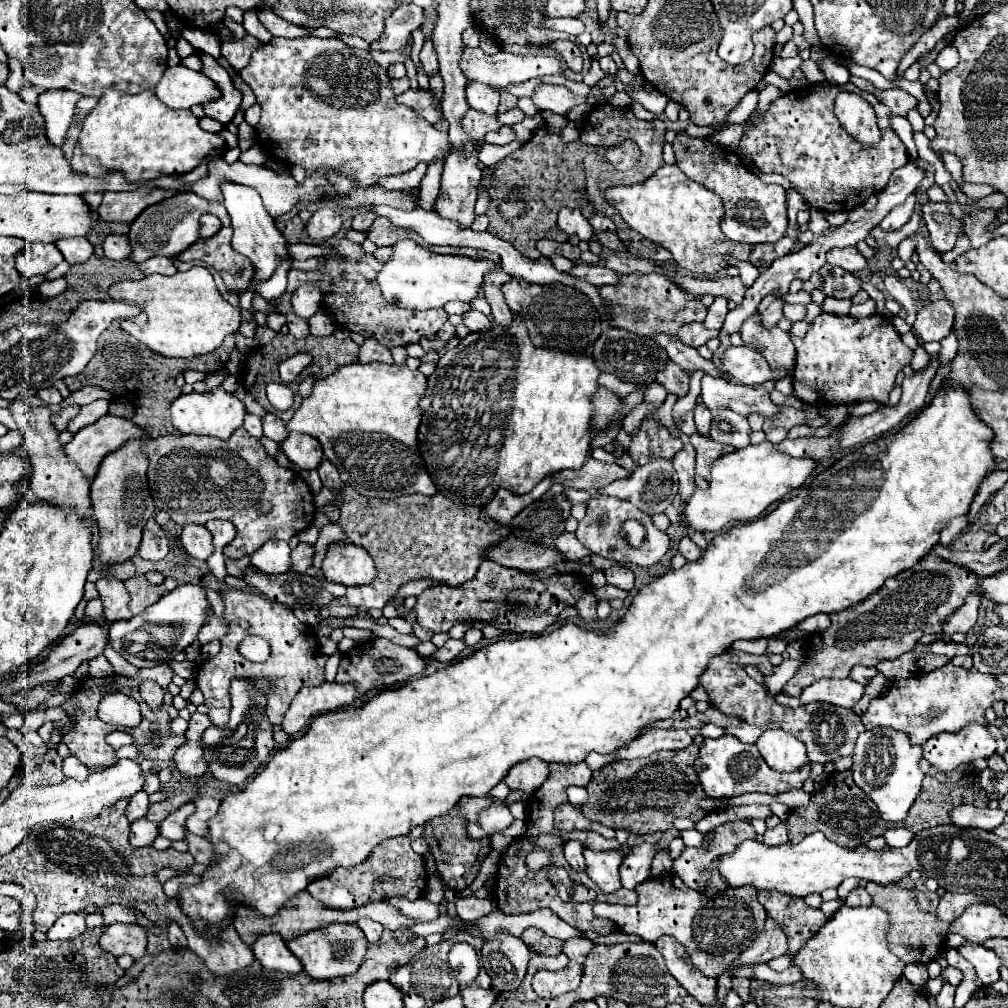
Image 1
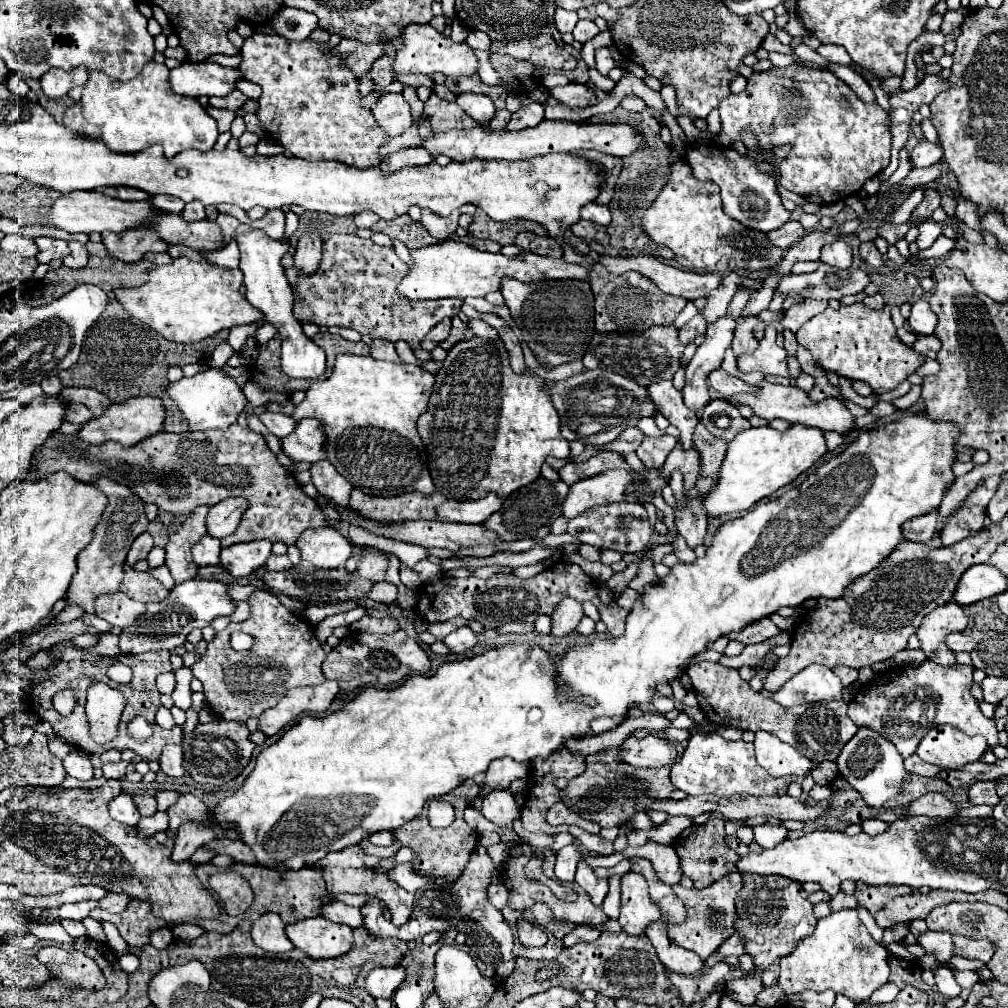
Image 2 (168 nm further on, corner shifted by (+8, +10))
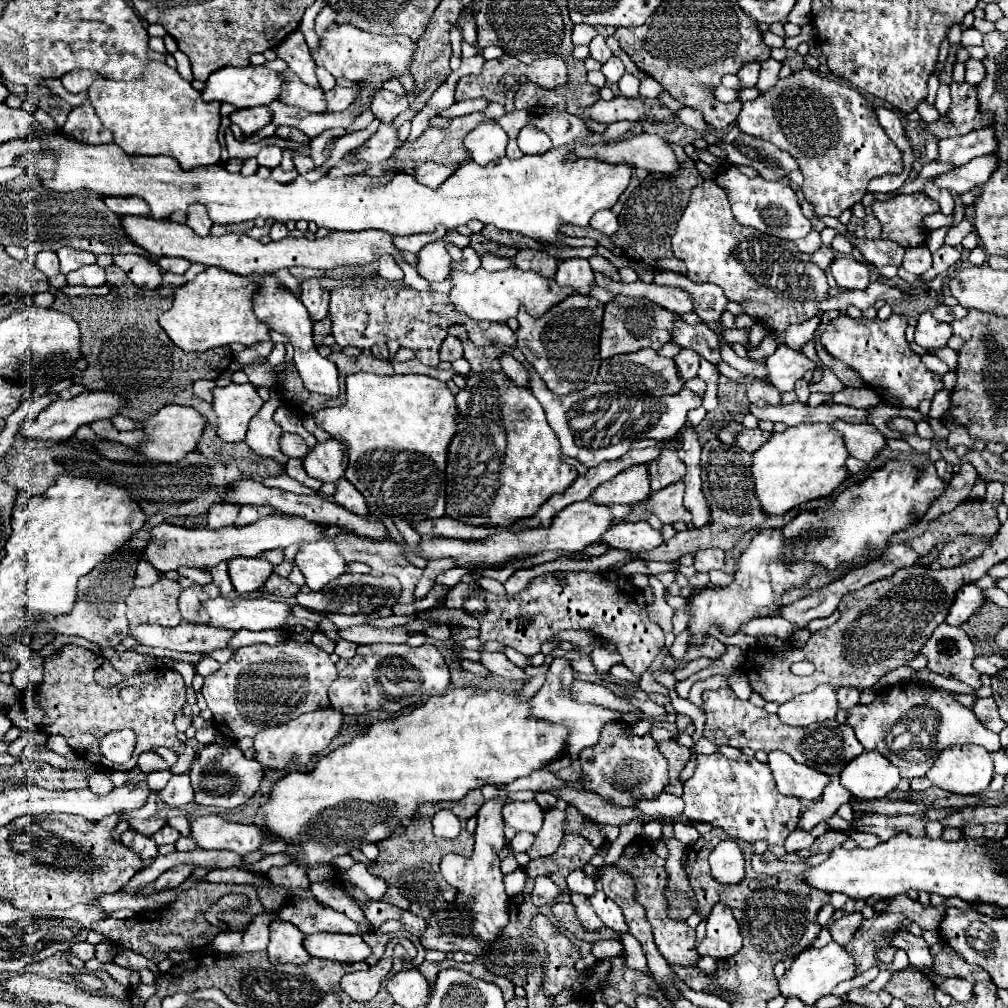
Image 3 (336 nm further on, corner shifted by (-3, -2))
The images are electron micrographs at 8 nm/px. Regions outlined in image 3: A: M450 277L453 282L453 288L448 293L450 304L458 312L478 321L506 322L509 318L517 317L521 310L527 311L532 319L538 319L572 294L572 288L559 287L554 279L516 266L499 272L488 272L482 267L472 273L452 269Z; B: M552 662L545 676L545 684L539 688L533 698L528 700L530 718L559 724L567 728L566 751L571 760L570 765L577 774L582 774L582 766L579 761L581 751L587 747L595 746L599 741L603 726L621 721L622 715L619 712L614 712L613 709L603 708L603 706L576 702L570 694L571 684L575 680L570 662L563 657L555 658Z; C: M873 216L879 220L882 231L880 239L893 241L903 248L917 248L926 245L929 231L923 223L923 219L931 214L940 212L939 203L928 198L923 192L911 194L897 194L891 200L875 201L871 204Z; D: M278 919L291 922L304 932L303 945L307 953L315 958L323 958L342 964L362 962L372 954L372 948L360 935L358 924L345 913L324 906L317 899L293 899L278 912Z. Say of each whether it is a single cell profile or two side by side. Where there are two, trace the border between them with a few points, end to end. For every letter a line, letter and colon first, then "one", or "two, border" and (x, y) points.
A: one
B: one
C: one
D: two, border (359, 934), (318, 932), (306, 935)

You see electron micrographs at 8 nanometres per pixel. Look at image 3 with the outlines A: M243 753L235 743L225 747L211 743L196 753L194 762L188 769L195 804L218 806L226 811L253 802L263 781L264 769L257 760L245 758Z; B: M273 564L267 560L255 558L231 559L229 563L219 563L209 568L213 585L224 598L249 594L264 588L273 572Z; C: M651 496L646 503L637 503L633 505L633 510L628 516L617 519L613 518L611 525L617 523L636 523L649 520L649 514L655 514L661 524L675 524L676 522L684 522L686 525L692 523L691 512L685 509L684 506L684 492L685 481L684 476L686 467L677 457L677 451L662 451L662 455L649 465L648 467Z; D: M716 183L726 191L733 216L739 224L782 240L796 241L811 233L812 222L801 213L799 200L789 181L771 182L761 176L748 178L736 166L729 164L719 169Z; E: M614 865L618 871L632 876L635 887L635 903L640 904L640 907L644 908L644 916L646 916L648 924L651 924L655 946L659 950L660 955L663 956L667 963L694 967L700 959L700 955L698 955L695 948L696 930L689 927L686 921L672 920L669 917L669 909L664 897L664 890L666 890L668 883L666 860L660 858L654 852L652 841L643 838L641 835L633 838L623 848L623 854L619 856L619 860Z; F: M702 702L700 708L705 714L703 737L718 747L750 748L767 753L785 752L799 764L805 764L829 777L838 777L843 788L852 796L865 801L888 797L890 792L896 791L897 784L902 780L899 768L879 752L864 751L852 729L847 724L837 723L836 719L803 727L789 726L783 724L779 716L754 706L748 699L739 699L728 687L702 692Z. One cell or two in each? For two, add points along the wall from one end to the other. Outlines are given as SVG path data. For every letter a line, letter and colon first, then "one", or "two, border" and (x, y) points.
A: one
B: two, border (228, 563), (228, 575), (235, 593)
C: two, border (683, 479), (679, 479), (652, 492)
D: one
E: one
F: two, border (864, 751), (857, 755), (838, 776)

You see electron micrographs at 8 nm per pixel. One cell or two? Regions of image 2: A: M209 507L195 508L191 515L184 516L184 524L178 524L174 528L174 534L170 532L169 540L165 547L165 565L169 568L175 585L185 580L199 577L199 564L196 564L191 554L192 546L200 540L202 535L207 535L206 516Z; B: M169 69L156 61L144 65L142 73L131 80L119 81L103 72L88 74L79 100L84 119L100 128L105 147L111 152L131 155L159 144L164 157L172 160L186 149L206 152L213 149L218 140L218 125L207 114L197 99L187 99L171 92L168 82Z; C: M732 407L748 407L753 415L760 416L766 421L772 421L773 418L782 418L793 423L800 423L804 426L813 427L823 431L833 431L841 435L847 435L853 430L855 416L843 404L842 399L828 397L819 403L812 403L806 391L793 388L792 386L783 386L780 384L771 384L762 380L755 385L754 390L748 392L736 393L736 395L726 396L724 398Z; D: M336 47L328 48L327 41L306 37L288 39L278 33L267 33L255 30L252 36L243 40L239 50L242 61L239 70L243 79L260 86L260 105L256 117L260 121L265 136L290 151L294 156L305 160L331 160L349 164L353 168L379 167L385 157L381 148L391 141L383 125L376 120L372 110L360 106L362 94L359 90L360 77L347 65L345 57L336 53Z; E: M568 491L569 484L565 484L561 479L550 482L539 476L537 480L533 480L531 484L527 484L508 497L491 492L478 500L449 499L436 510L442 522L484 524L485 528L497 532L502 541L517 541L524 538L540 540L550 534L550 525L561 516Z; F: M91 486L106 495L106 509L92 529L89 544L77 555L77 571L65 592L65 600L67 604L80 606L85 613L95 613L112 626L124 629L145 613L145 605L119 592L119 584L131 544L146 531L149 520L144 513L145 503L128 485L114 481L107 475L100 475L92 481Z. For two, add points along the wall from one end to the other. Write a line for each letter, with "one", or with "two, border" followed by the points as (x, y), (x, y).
A: one
B: one
C: one
D: one
E: two, border (505, 497), (501, 505), (484, 523)
F: two, border (118, 591), (115, 590), (98, 595), (94, 601), (95, 612)

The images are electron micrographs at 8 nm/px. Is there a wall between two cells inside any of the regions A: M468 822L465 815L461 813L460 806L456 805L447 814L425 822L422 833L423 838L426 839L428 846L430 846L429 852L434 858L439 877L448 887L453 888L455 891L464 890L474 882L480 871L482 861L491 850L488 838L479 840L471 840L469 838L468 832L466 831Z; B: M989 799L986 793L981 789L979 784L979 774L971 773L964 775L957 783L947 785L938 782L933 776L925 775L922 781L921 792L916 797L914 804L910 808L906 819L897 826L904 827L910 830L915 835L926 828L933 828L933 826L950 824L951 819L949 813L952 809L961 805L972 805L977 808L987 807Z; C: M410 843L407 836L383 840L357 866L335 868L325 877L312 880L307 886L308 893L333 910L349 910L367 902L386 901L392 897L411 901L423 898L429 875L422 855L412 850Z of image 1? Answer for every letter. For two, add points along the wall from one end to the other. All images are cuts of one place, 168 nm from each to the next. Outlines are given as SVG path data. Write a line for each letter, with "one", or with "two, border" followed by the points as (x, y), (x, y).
A: one
B: one
C: one

